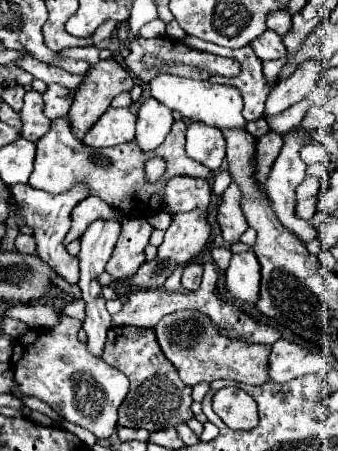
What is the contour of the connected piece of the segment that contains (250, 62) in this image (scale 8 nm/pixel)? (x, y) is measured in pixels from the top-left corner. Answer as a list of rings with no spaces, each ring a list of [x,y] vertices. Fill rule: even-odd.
[[[185,36],[181,40],[183,44],[191,46],[193,50],[201,50],[201,52],[211,52],[211,54],[219,54],[219,56],[229,56],[241,62],[241,74],[237,78],[231,78],[231,86],[239,88],[239,92],[243,94],[245,100],[245,120],[259,120],[265,118],[263,110],[265,110],[265,100],[269,90],[275,88],[277,82],[267,82],[265,74],[263,74],[262,61],[255,55],[249,46],[243,46],[239,50],[231,50],[231,48],[221,48],[217,44],[205,42],[201,38],[195,36]]]

